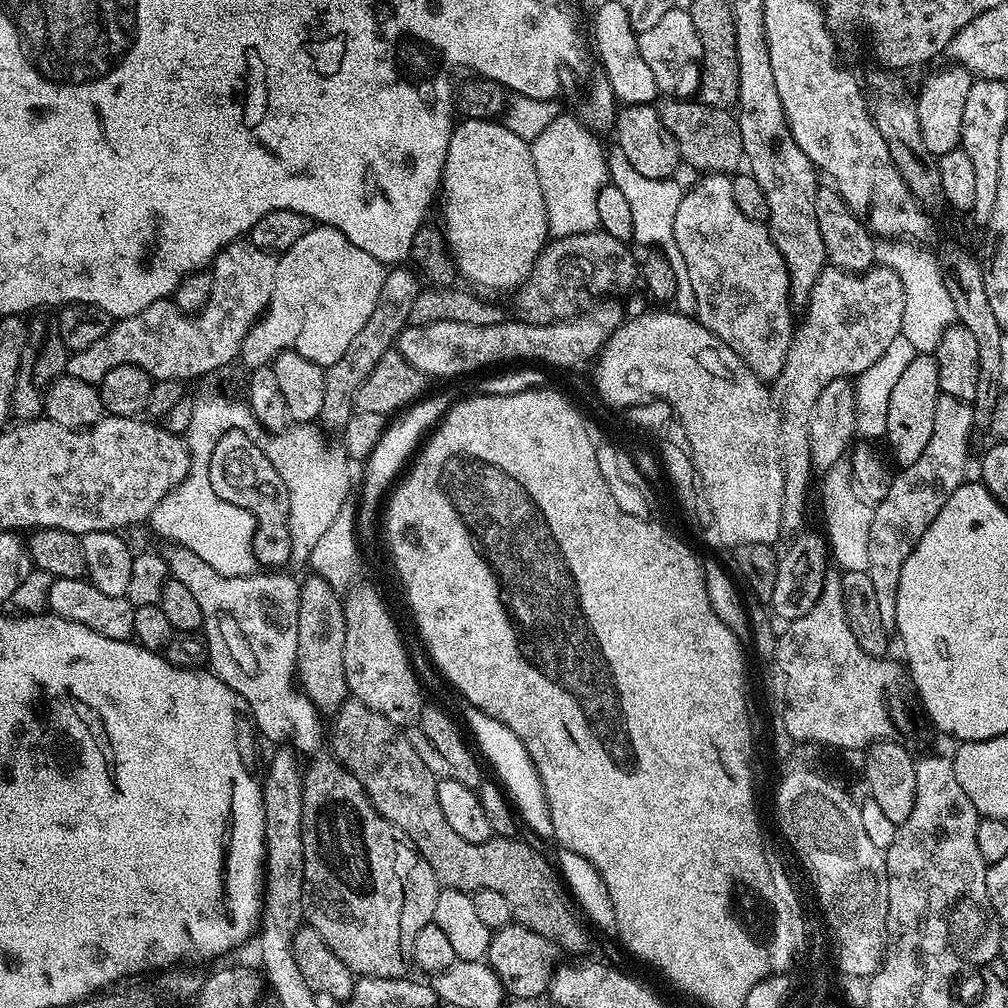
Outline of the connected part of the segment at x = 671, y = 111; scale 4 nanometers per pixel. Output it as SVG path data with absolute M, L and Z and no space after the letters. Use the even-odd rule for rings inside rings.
M699 99L664 100L658 104L662 126L674 134L680 147L680 155L685 165L697 168L700 174L732 174L745 163L742 134L731 111L723 108L711 108L700 103Z

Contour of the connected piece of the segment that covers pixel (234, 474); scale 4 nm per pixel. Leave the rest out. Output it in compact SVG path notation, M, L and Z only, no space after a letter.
M232 428L218 440L210 458L210 486L224 502L246 510L256 520L252 553L257 565L282 566L292 557L289 494L281 475L255 439L242 428Z

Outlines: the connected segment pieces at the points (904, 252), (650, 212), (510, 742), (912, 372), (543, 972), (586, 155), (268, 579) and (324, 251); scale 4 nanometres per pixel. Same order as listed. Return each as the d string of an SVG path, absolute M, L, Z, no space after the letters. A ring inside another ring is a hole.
M888 238L876 245L876 260L883 267L894 270L906 294L906 310L902 314L901 333L918 350L935 350L942 334L957 323L950 290L946 290L944 271L935 255L926 252L919 243L904 238Z
M615 146L609 147L606 152L606 164L608 160L608 172L612 175L610 184L622 190L623 197L626 198L627 205L630 206L630 215L633 219L633 236L635 243L649 244L649 249L659 250L668 260L676 260L674 278L680 276L684 280L684 270L686 262L682 262L682 250L676 252L678 246L674 242L674 214L678 214L678 202L682 202L685 189L679 188L675 179L655 180L645 178L643 174L638 174L634 166L630 166L630 161L626 159L626 154Z
M472 705L464 706L464 720L463 723L469 732L469 735L473 736L475 742L478 744L481 752L484 754L483 759L490 762L494 768L499 780L499 783L503 786L503 789L509 794L513 805L515 806L519 819L540 838L551 841L554 838L554 826L553 820L550 818L548 803L545 798L545 790L542 786L540 775L537 774L536 767L533 765L532 759L529 758L529 754L526 753L526 746L522 745L522 740L518 738L516 734L509 727L502 722L498 722L497 719L490 718L484 712L478 710L477 707Z
M918 354L899 376L890 393L889 409L886 410L884 436L900 468L909 468L918 462L922 450L926 450L926 442L930 442L930 433L934 430L934 410L941 394L935 355Z
M513 922L492 932L486 962L498 974L509 997L539 1001L540 995L544 996L549 991L551 980L561 963L560 956L562 957L562 949L554 942L526 926Z
M562 113L531 143L534 168L546 202L549 233L554 238L595 232L600 225L596 202L602 186L595 181L594 172L599 160L601 163L602 148L600 152L599 144L594 142L595 137L583 121L572 116Z
M168 546L163 549L162 555L168 561L168 570L171 579L182 582L182 586L190 589L190 595L198 602L198 606L202 609L202 618L204 619L203 635L206 637L208 645L208 664L212 675L216 676L226 686L230 686L230 690L234 690L248 704L248 710L252 713L252 723L259 735L264 736L268 740L280 740L276 742L287 742L297 753L312 752L316 754L321 751L320 743L325 743L326 728L320 725L321 715L316 711L312 701L304 695L303 691L298 690L294 681L297 679L296 659L298 658L298 610L300 609L300 586L301 581L295 580L292 576L259 576L253 574L251 576L227 576L226 574L218 574L218 570L214 570L214 566L209 566L207 562L202 562L202 558L198 558L198 554L194 554L190 550L179 546Z
M314 226L299 242L294 242L294 246L290 246L288 252L283 253L283 255L279 257L276 266L274 290L272 291L272 297L266 309L266 315L259 322L253 324L252 329L248 331L248 339L246 341L248 368L253 370L271 365L279 352L297 352L302 358L310 358L310 362L321 366L327 366L338 362L338 358L342 358L342 354L346 354L346 349L350 347L350 342L354 342L354 338L358 335L358 330L362 330L362 326L366 325L366 322L372 315L374 306L378 303L378 296L381 293L385 275L386 265L382 262L378 262L378 258L374 258L374 254L366 254L366 250L358 250L358 246L354 246L354 242L350 242L350 238L346 238L346 234L342 234L337 228Z

